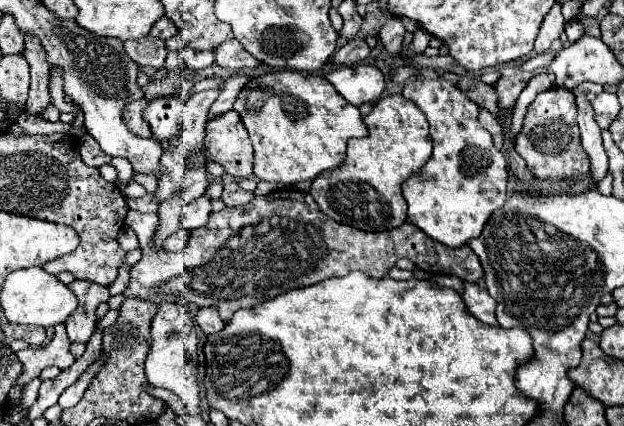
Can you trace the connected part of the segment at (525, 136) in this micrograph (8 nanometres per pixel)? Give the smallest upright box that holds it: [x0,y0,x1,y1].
[516,87,590,181]

